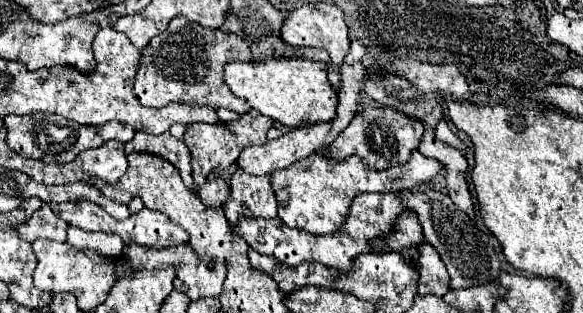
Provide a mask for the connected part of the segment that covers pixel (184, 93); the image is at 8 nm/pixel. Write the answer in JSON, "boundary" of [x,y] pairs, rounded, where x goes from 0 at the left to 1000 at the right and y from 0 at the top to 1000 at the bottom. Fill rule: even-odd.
{"boundary":[[[304,51],[290,70],[290,89],[280,109],[269,109],[252,153],[242,160],[242,173],[245,185],[228,294],[245,339],[276,345],[290,326],[317,326],[328,339],[393,345],[407,364],[431,351],[427,326],[400,307],[383,262],[383,211],[393,192],[431,192],[427,141],[420,141],[420,128],[413,128],[407,109],[362,96]]]}

